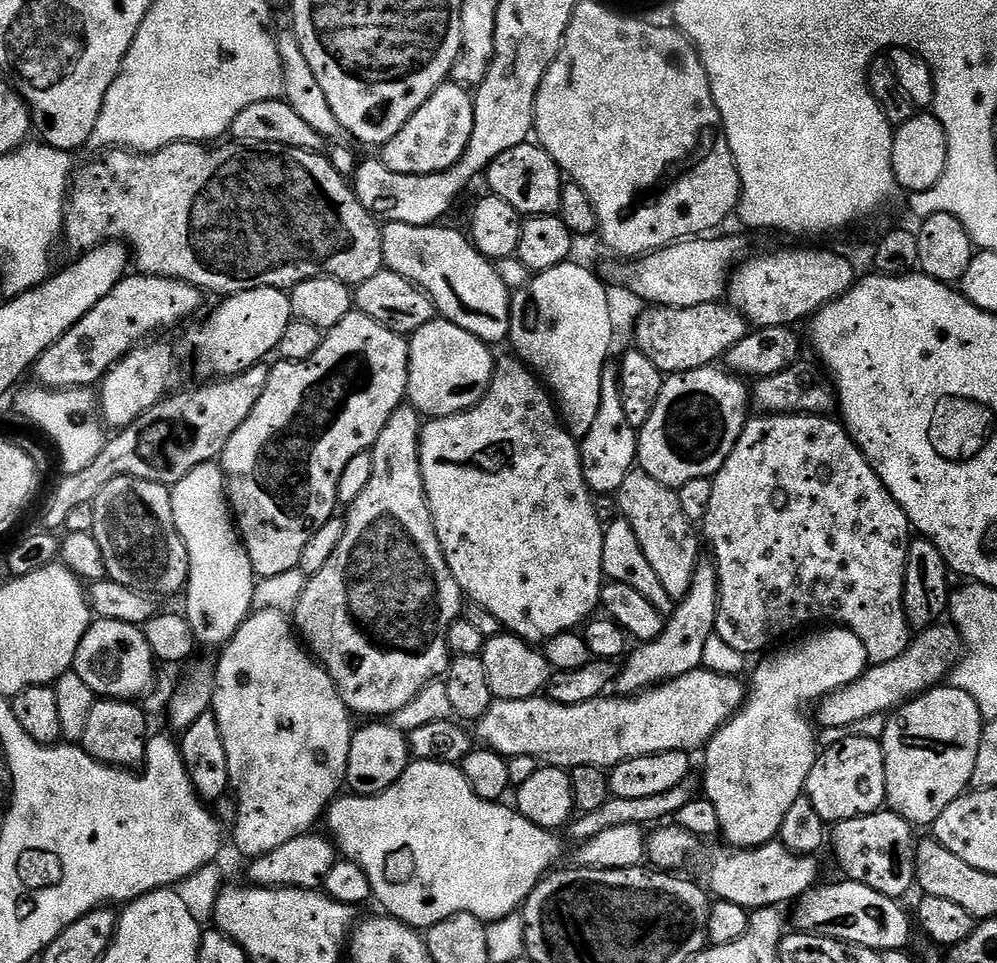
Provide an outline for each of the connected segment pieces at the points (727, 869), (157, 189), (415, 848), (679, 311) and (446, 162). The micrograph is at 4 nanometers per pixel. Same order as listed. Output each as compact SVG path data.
M779 842L727 851L713 858L708 868L707 891L716 900L734 902L749 910L791 905L817 887L821 879L816 856L800 856L786 850L786 846Z
M177 142L159 148L156 152L144 155L131 150L108 150L101 160L92 160L84 169L77 171L70 181L70 195L66 201L64 214L63 239L68 240L72 248L87 250L97 248L105 242L119 242L130 249L131 259L137 273L146 276L165 276L178 278L182 282L190 282L205 293L217 292L217 297L227 298L255 288L282 288L291 290L298 282L329 276L349 286L366 282L366 278L374 278L374 274L385 271L381 225L377 219L367 212L366 207L356 197L356 189L345 176L338 174L329 162L327 155L309 152L306 149L288 148L282 145L249 146L247 143L229 142L225 148L216 148L207 152L200 142Z
M416 760L409 763L402 778L398 778L398 782L394 782L394 786L387 788L381 796L344 794L333 800L328 805L326 824L328 820L329 830L327 829L327 831L337 847L339 855L345 860L353 860L355 864L362 866L362 870L366 870L366 878L370 878L372 895L377 901L380 899L380 904L384 907L381 909L393 920L400 920L403 924L408 924L417 930L427 930L438 922L463 912L474 914L485 922L503 920L505 916L513 915L535 890L537 884L544 879L549 869L555 865L552 863L560 856L560 840L556 837L559 835L555 831L538 827L534 822L527 820L521 812L517 812L515 807L508 805L507 808L506 805L507 803L504 802L478 798L478 794L474 794L474 790L470 790L470 782L466 782L463 771L457 765L446 764L442 761Z
M728 302L703 304L702 306L690 306L689 308L652 306L644 311L648 312L642 313L640 321L636 324L635 347L642 354L646 354L646 358L650 358L650 362L654 362L654 366L658 366L658 370L665 374L707 368L723 361L730 349L738 346L738 342L742 342L742 338L746 338L750 331L750 322L747 318L741 312L736 311Z
M445 82L434 94L382 145L382 161L392 171L406 175L434 175L454 166L463 156L474 131L475 106L471 99L464 100L466 90L461 84Z

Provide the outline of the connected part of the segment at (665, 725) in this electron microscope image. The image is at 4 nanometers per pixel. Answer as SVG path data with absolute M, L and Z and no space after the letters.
M708 666L695 668L690 674L682 674L655 688L648 688L637 696L605 694L599 700L578 702L578 706L566 706L554 702L547 696L531 696L517 700L493 699L490 710L475 721L474 736L485 748L493 748L505 758L529 756L541 765L550 768L571 770L578 766L594 766L611 770L627 760L642 758L663 752L699 753L712 739L714 734L730 723L736 713L744 706L746 684L732 676L711 672Z

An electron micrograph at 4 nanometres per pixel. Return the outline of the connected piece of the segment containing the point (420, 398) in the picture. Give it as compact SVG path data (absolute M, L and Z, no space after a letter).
M437 318L426 322L417 332L411 333L408 340L408 395L407 403L415 408L424 418L449 416L465 412L472 408L488 393L488 387L492 381L492 369L494 367L493 349L484 341L462 330L454 322L443 318Z

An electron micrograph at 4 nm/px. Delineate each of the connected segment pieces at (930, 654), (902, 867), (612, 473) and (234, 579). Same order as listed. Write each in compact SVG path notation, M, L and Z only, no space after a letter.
M941 622L932 628L923 629L911 637L907 650L898 654L898 658L890 658L890 662L865 668L864 673L854 682L831 692L819 701L814 708L815 723L821 729L848 728L851 724L860 724L863 720L870 719L871 716L883 717L899 708L901 704L907 704L909 700L924 692L943 685L959 664L964 649L964 639L951 623Z
M891 810L871 812L858 818L835 821L830 832L830 848L840 863L843 875L849 880L858 882L862 886L870 886L870 890L878 890L878 894L886 894L894 901L899 901L900 896L907 894L916 884L916 846L918 836L915 836L913 825L903 820L898 813Z
M615 363L604 365L601 374L601 406L594 426L579 441L582 474L586 478L588 488L594 494L608 492L615 494L622 486L626 474L630 474L638 464L638 432L626 424L626 414L622 410L622 394L620 393L620 370Z
M216 462L194 466L194 470L190 470L190 474L186 474L186 478L171 485L170 491L174 510L174 526L178 526L178 534L188 551L188 583L186 585L188 601L185 602L183 611L194 630L197 645L223 646L234 638L237 630L252 615L254 590L258 579L248 557L248 551L244 549L244 541L240 538L232 514L232 506L228 502L228 494L224 487L224 469Z

